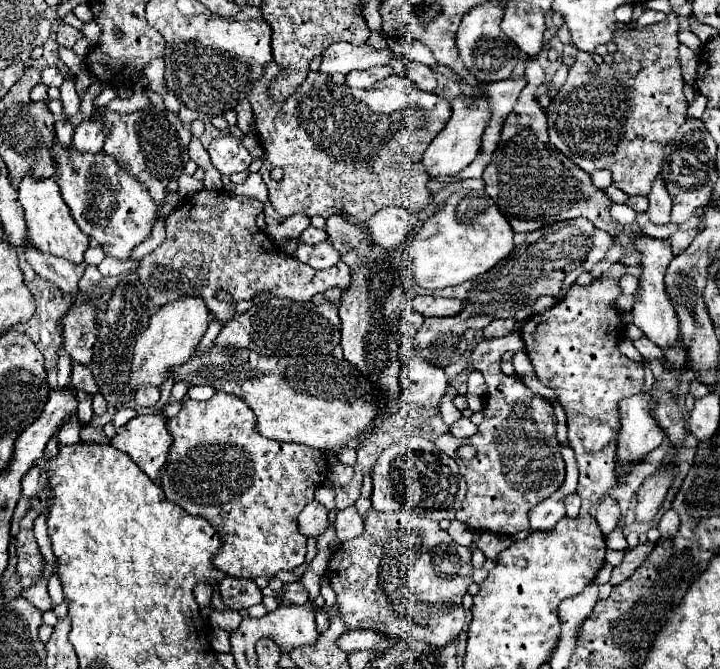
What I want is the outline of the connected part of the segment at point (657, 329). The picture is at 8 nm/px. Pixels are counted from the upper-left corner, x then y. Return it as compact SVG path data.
M639 237L635 241L637 251L643 253L643 273L639 277L639 295L635 299L635 305L631 309L631 323L635 323L645 337L649 337L657 347L661 349L671 349L677 345L679 341L679 333L677 333L677 315L673 313L673 303L669 301L669 297L665 297L665 269L669 265L669 261L673 259L671 247L667 239L651 239L651 237Z

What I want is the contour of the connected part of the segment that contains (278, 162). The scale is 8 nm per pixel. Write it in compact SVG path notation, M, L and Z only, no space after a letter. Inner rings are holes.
M269 63L265 77L249 93L259 141L267 157L259 173L269 187L269 201L281 217L305 213L307 217L321 215L327 219L345 209L359 221L367 221L381 207L405 207L419 213L433 203L421 159L429 143L451 119L451 103L447 99L417 89L405 75L391 75L371 89L351 89L349 85L335 85L325 73L311 71L289 99L275 101L269 95L269 87L281 71L281 65ZM275 167L283 169L281 181L271 179Z

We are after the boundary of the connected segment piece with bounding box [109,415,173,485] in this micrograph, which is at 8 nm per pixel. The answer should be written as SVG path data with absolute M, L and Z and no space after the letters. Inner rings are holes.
M137 415L117 429L109 445L127 453L135 465L159 485L159 471L165 465L171 441L163 415Z

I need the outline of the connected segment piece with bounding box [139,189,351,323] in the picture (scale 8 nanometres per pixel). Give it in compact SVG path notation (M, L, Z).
M203 189L181 209L175 209L167 217L165 241L151 255L141 259L139 281L147 289L151 301L163 307L181 297L199 295L207 303L209 315L227 323L235 315L235 307L217 299L219 289L227 289L235 301L251 301L261 293L293 301L311 301L313 295L325 293L327 289L339 287L345 291L349 287L351 275L345 263L339 261L327 271L317 271L297 257L281 253L255 223L261 209L263 203L253 197L229 195L215 189Z

